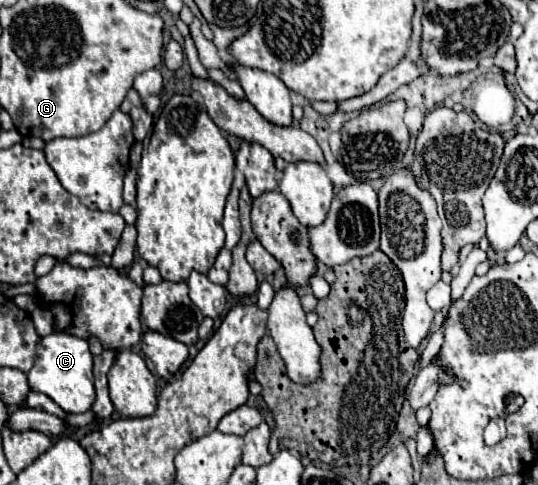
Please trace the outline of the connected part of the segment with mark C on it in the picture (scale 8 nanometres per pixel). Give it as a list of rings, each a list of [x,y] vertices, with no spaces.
[[[52,332],[38,344],[38,354],[32,370],[28,372],[28,384],[34,392],[42,392],[52,398],[64,412],[80,414],[88,412],[94,404],[94,374],[92,354],[88,342],[66,332]]]

